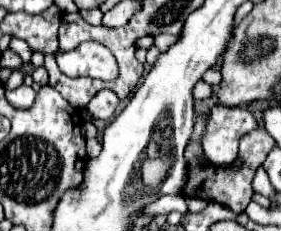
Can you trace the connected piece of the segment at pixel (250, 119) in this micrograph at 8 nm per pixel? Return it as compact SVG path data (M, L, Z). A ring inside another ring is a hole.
M214 106L202 138L204 154L214 166L228 166L238 156L238 142L244 134L256 130L256 120L246 108Z

